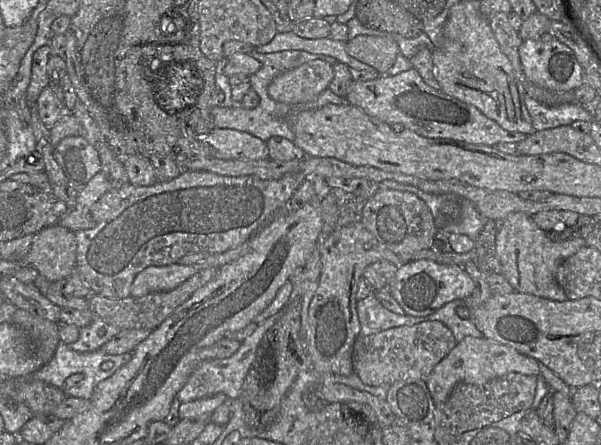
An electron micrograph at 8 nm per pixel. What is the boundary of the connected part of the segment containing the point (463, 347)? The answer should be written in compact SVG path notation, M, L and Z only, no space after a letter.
M467 336L433 368L427 386L436 405L444 402L459 383L485 385L509 373L538 376L539 372L539 363L534 358L486 337Z

